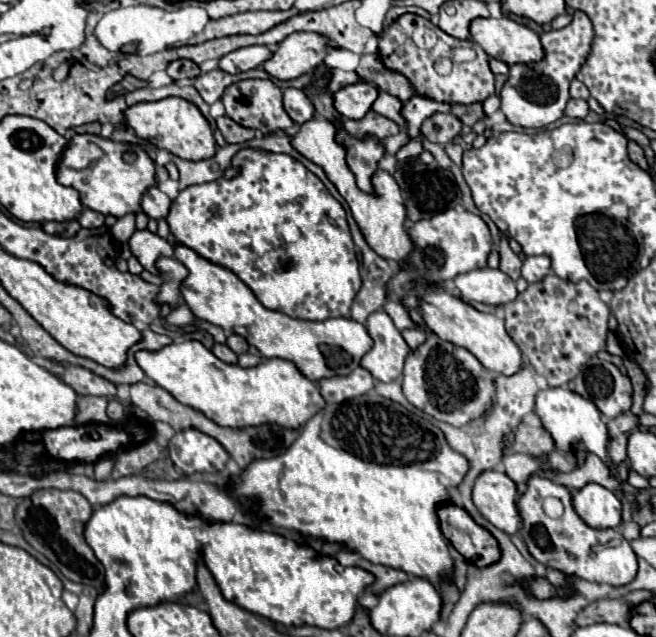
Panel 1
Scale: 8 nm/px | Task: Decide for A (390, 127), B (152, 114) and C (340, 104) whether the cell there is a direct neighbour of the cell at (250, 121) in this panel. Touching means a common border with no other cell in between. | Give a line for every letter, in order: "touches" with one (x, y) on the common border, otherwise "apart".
A: apart
B: apart
C: apart

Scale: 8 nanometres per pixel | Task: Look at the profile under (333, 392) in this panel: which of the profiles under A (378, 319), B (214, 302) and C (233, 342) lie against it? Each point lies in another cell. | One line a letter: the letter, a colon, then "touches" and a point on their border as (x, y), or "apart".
A: touches (369, 372)
B: touches (339, 375)
C: apart

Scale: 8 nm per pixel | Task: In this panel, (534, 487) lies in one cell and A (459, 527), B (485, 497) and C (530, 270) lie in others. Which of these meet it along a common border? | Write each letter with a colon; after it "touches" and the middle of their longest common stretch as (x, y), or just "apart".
A: apart
B: touches (519, 514)
C: apart

